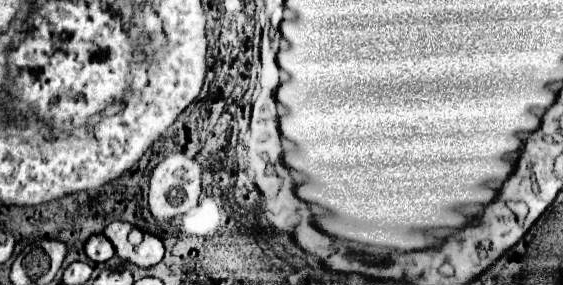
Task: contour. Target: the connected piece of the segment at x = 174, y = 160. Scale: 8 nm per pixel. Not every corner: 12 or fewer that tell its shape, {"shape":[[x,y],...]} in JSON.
{"shape":[[171,152],[151,174],[157,222],[185,214],[201,196],[203,166]]}

